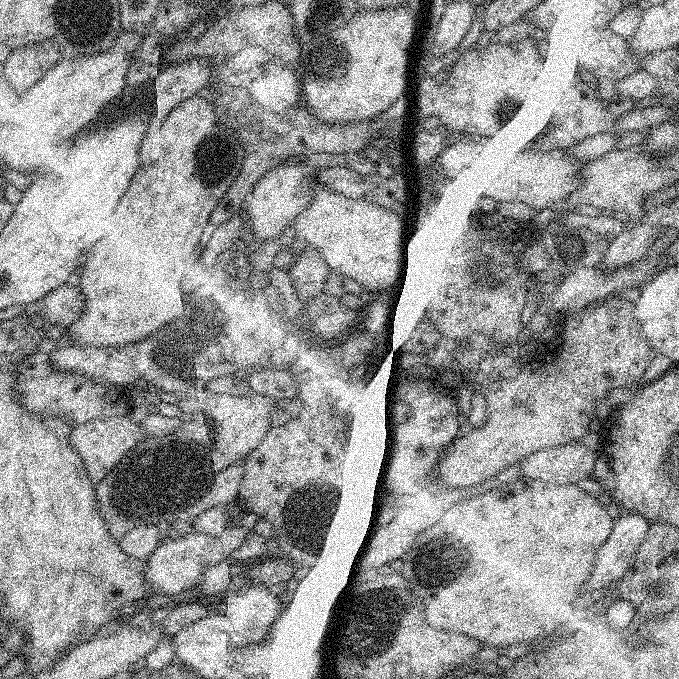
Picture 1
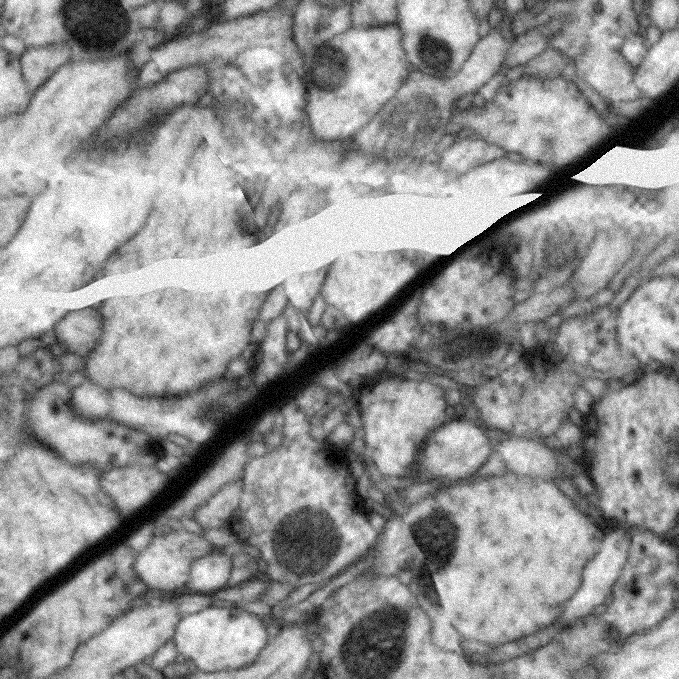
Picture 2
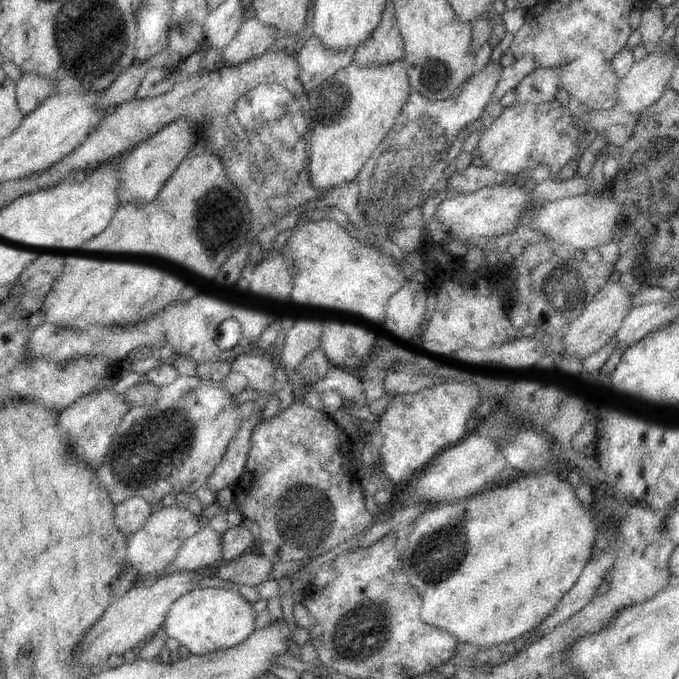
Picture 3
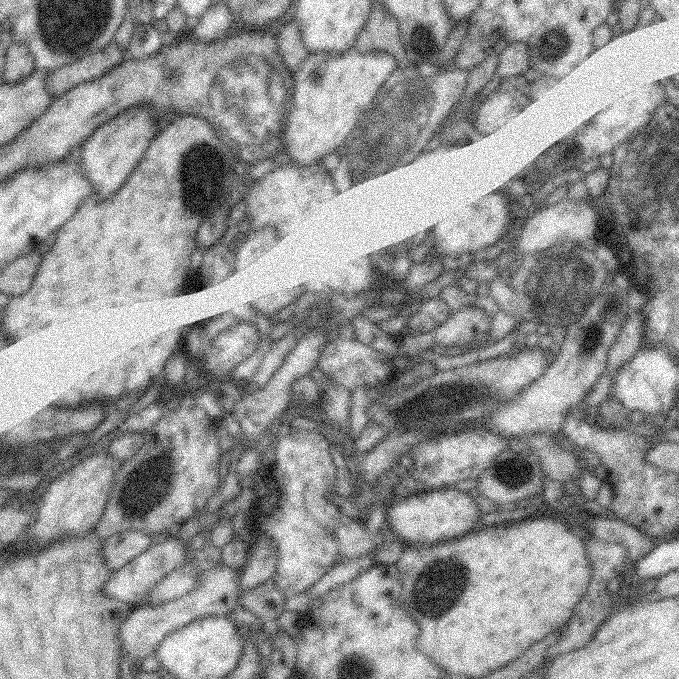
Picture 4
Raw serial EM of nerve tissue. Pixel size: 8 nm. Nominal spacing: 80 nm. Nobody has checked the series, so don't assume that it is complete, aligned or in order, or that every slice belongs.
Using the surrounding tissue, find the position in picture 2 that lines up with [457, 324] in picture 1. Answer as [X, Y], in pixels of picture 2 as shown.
[452, 327]

